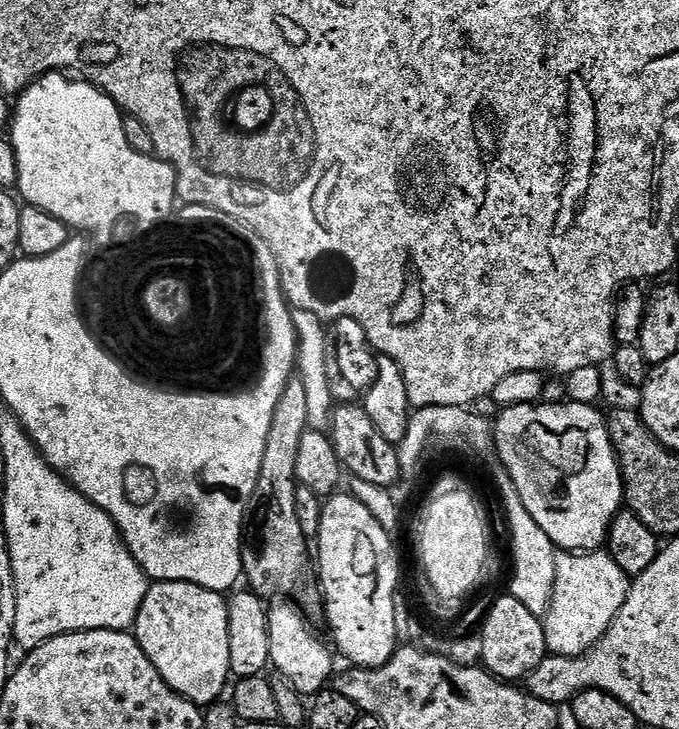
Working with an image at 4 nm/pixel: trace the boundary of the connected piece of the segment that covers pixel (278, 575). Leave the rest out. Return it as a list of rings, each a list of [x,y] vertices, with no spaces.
[[[299,378],[289,380],[278,406],[274,406],[274,422],[266,438],[266,454],[262,454],[262,470],[254,486],[250,511],[244,526],[243,579],[247,587],[265,598],[291,598],[309,621],[323,621],[324,598],[315,575],[308,573],[309,537],[302,534],[296,505],[296,463],[302,446],[302,434],[310,431],[306,414],[306,386]]]

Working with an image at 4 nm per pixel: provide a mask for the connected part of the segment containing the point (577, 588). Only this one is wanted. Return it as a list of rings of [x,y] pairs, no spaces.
[[[607,551],[566,552],[556,558],[552,601],[542,621],[548,652],[554,656],[581,656],[603,638],[628,597],[630,577]]]

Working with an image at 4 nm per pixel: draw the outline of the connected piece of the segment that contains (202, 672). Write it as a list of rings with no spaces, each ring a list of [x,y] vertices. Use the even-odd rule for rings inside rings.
[[[162,580],[153,583],[138,610],[134,635],[146,658],[150,658],[158,674],[179,696],[185,696],[197,706],[215,704],[223,697],[220,695],[224,687],[226,692],[230,684],[230,618],[228,601],[221,593],[190,582]]]

